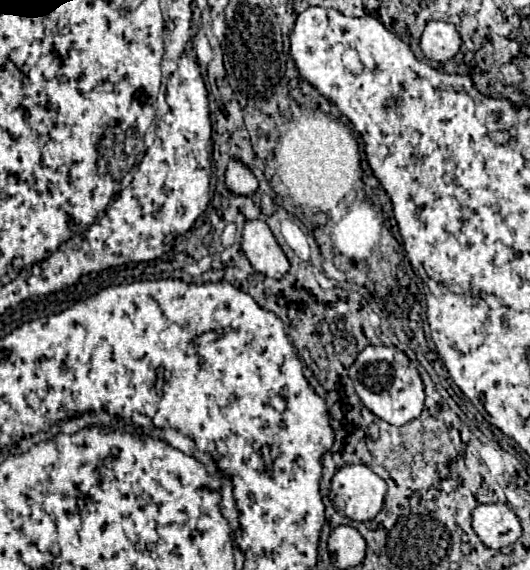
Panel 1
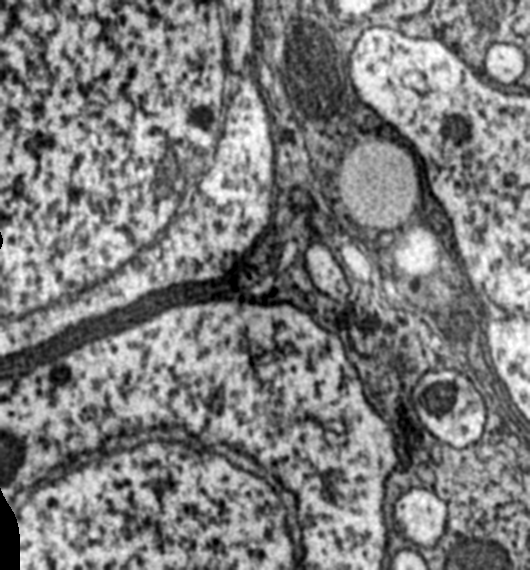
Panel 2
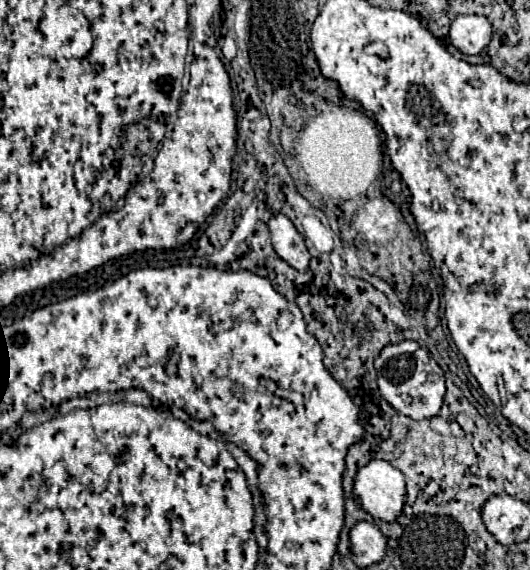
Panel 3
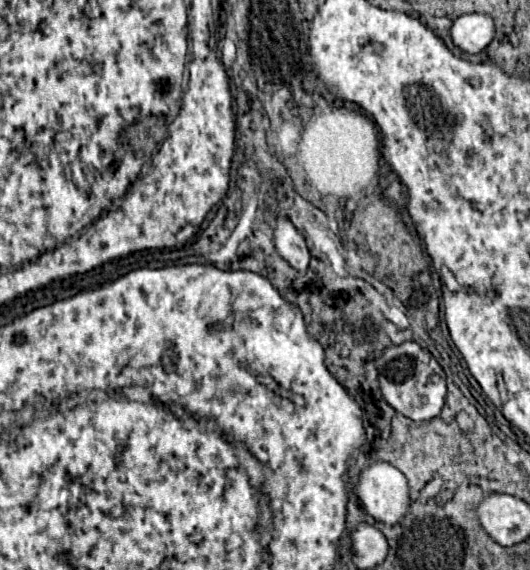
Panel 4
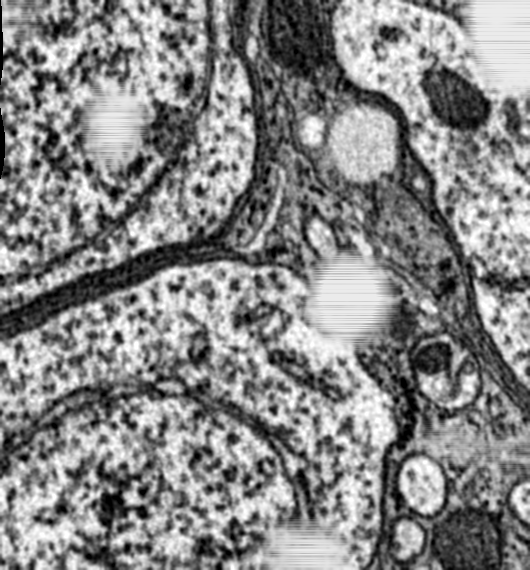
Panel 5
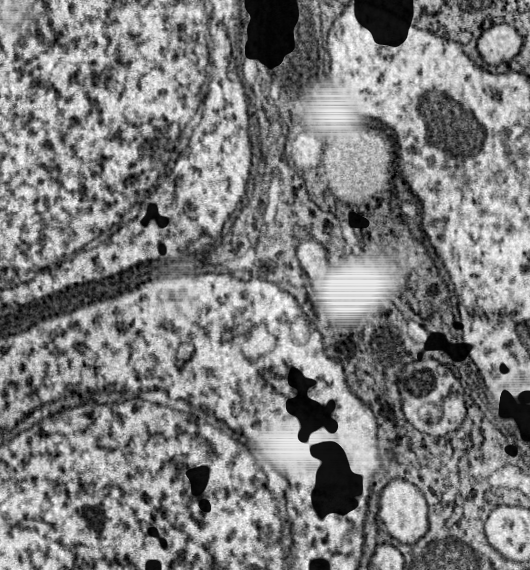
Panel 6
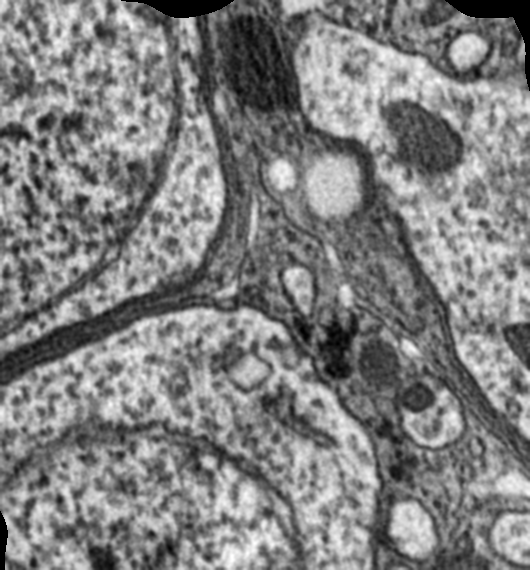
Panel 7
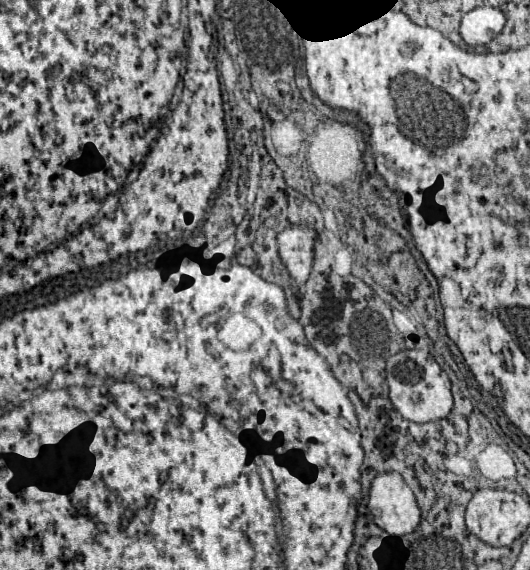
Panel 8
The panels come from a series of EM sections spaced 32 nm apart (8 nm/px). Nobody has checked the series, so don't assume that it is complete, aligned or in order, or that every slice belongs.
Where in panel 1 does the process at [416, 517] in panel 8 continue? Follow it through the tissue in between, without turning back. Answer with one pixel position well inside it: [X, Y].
[358, 492]

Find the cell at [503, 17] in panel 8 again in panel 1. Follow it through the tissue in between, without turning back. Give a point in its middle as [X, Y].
[441, 41]

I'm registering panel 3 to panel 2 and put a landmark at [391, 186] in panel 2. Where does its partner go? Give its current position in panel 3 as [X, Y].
[353, 156]

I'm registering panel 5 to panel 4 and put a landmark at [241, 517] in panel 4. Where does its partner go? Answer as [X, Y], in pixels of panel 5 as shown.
[277, 510]

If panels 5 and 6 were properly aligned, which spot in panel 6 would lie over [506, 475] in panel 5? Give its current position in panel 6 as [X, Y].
[486, 502]

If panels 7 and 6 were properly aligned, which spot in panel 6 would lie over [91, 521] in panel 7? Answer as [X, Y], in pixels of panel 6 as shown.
[86, 479]

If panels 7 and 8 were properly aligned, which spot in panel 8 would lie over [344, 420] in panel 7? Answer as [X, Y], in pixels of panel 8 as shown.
[331, 387]

